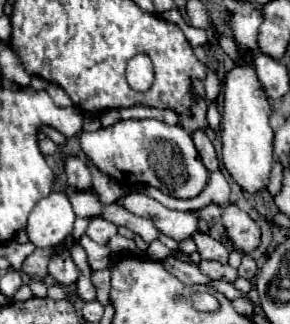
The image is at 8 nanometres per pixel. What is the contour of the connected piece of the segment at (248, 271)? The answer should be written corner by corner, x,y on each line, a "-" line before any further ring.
244,255
242,257
242,265
238,267
238,273
240,273
240,277
244,277
244,279
254,279
254,275
256,275
256,271
258,271
258,267
256,267
256,261
250,257
250,255

